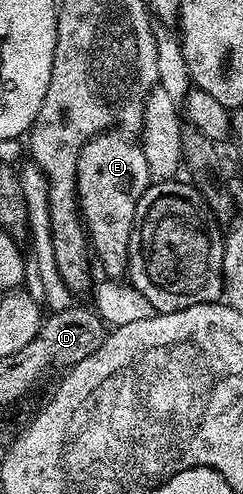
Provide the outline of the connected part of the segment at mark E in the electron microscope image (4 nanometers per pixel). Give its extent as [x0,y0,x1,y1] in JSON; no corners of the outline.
[77,130,151,280]

